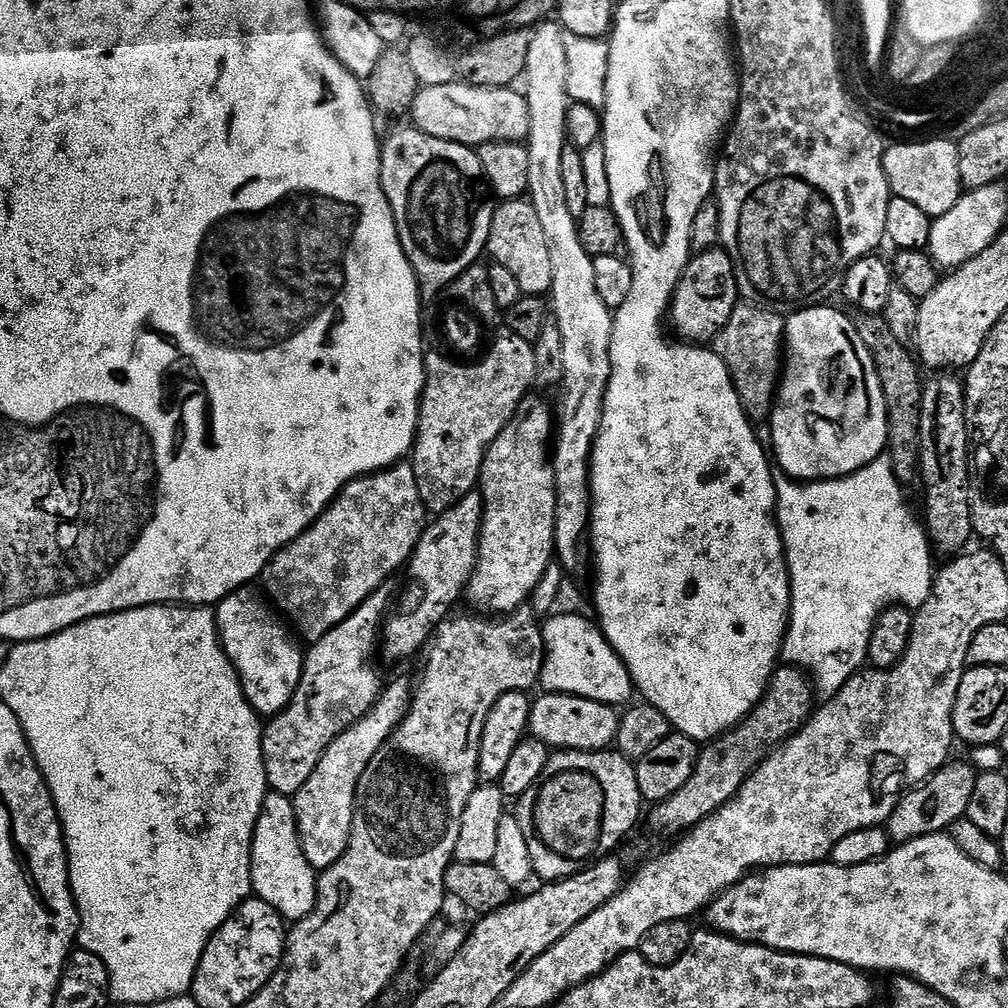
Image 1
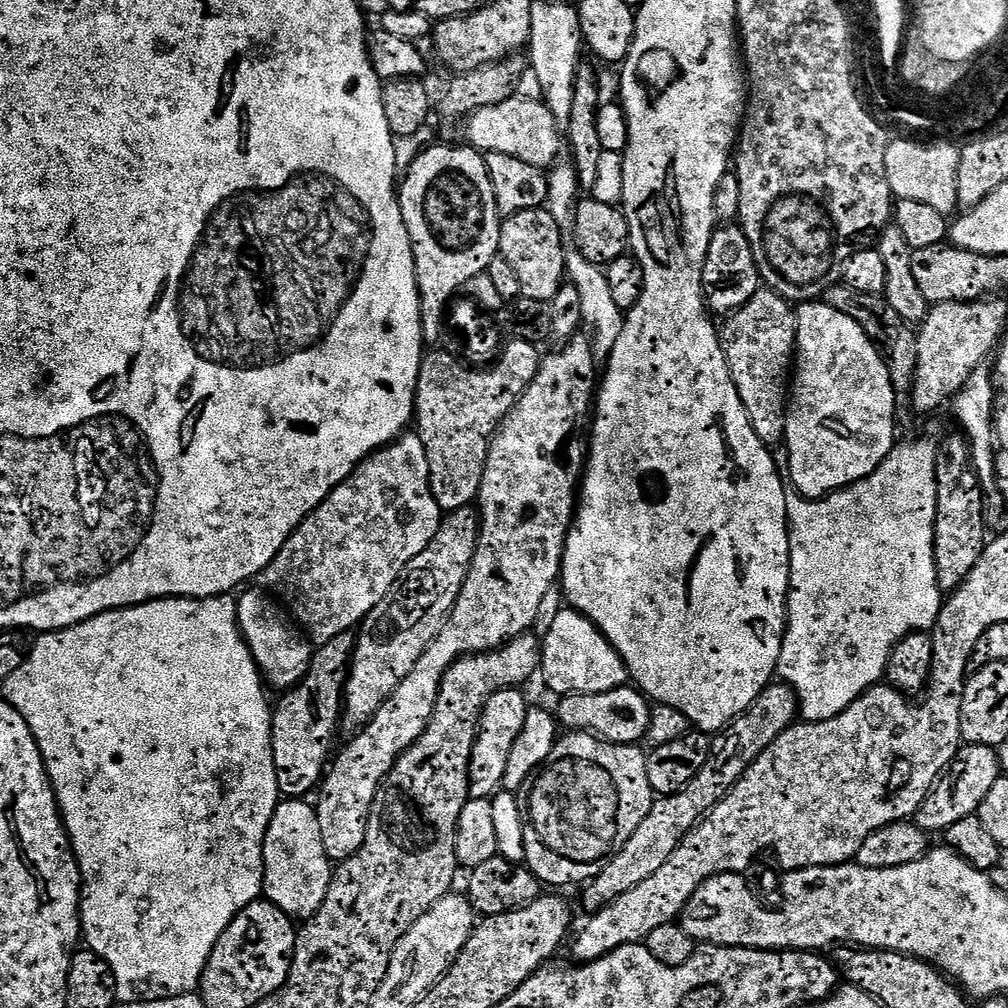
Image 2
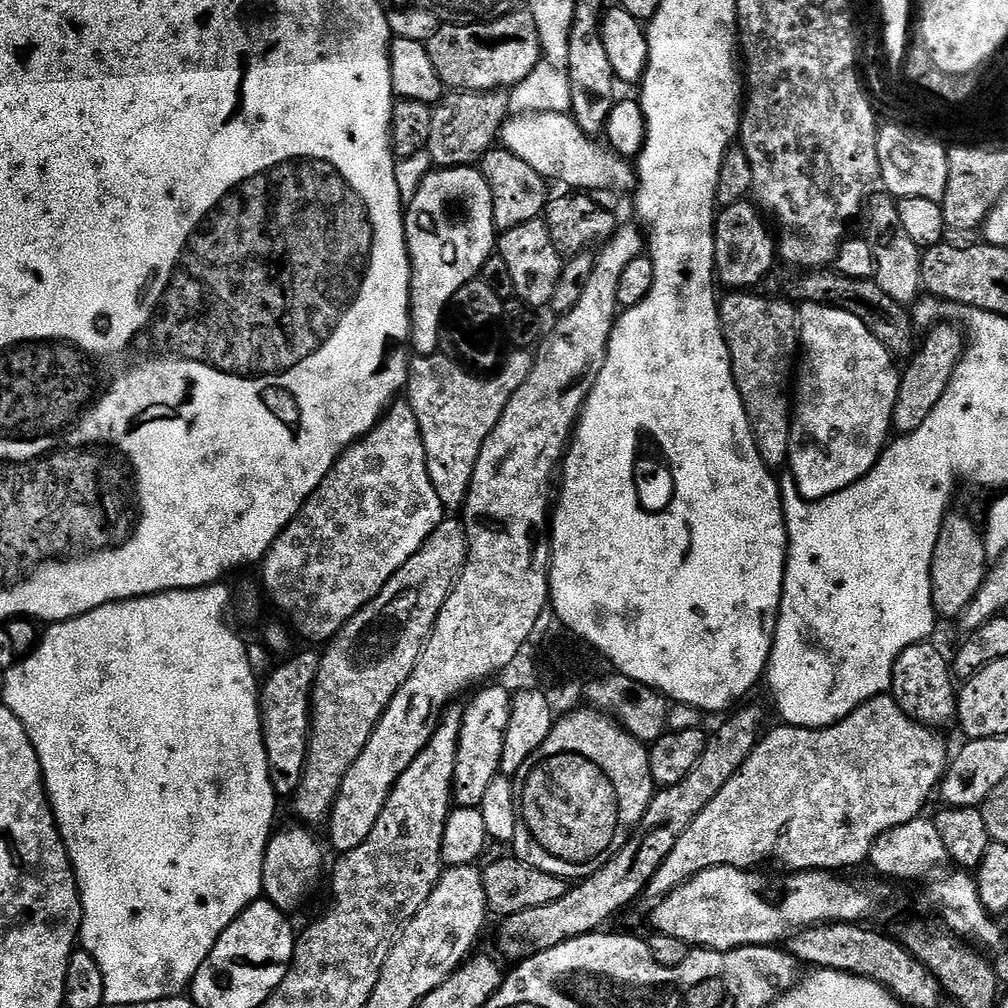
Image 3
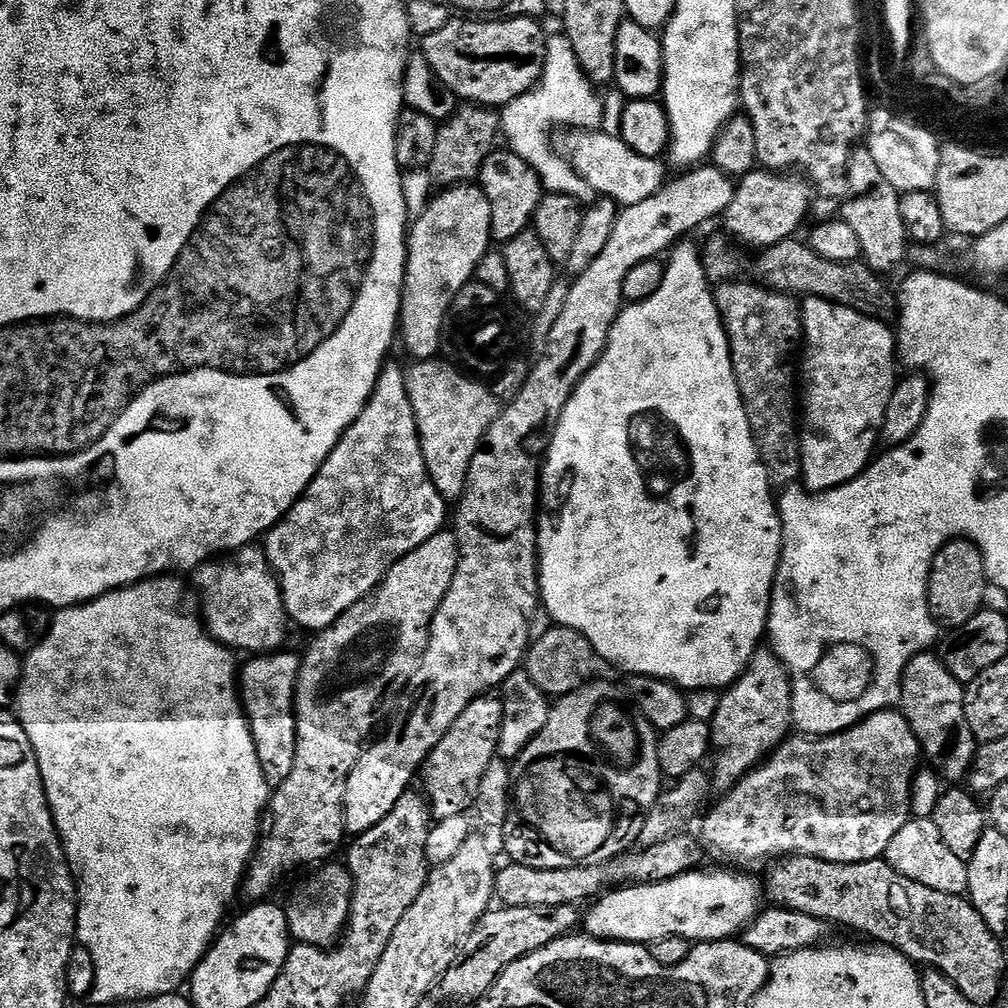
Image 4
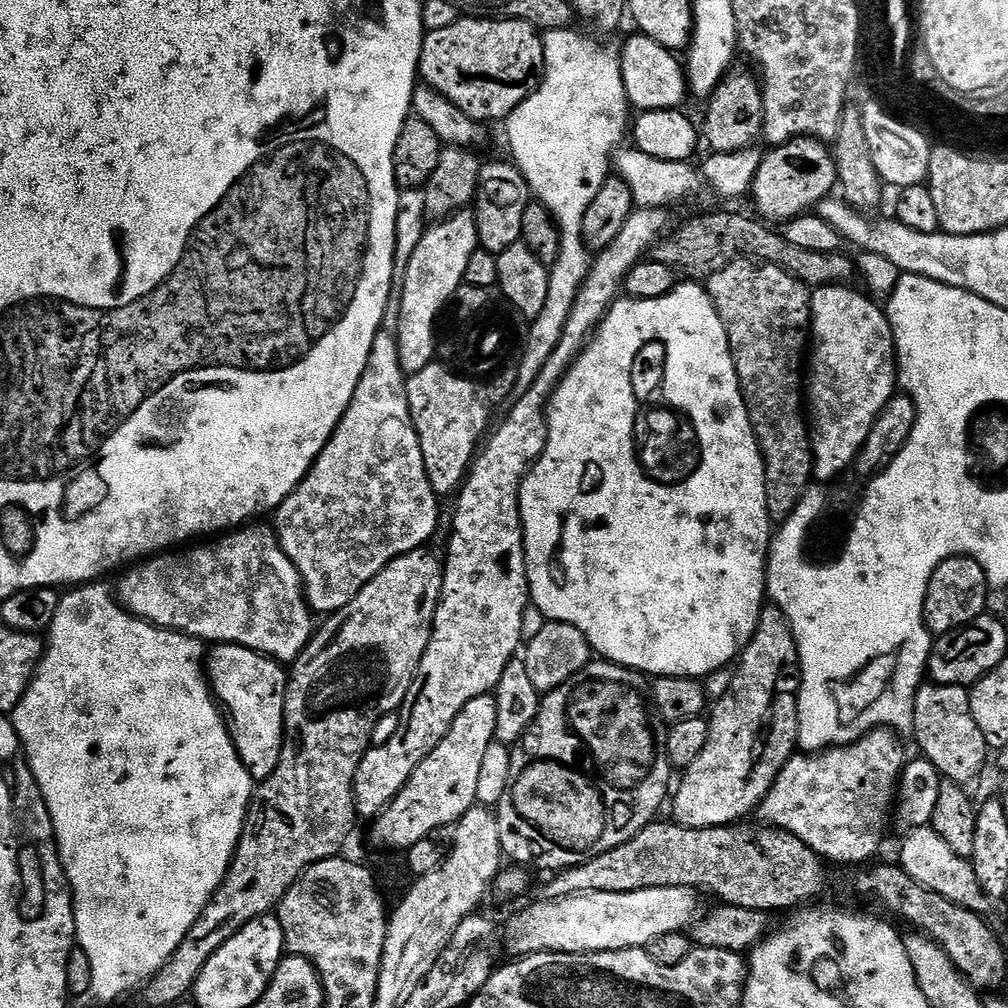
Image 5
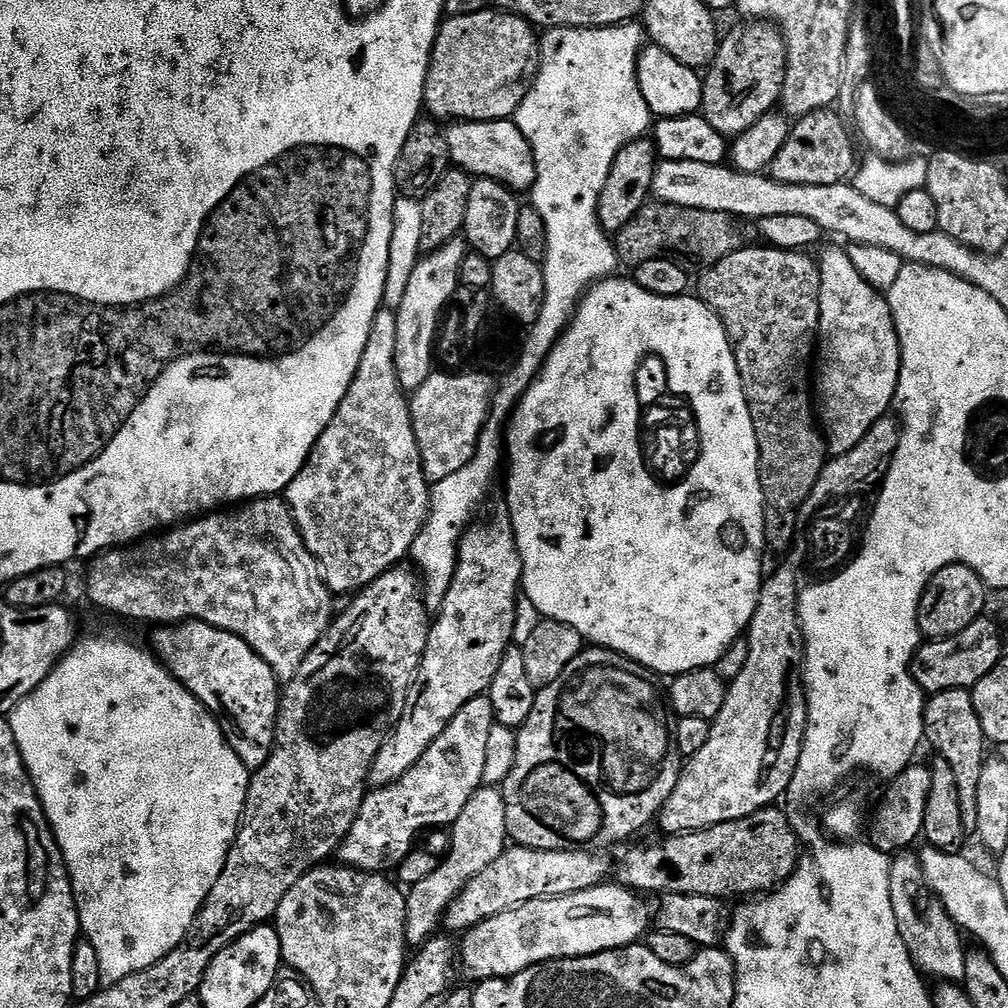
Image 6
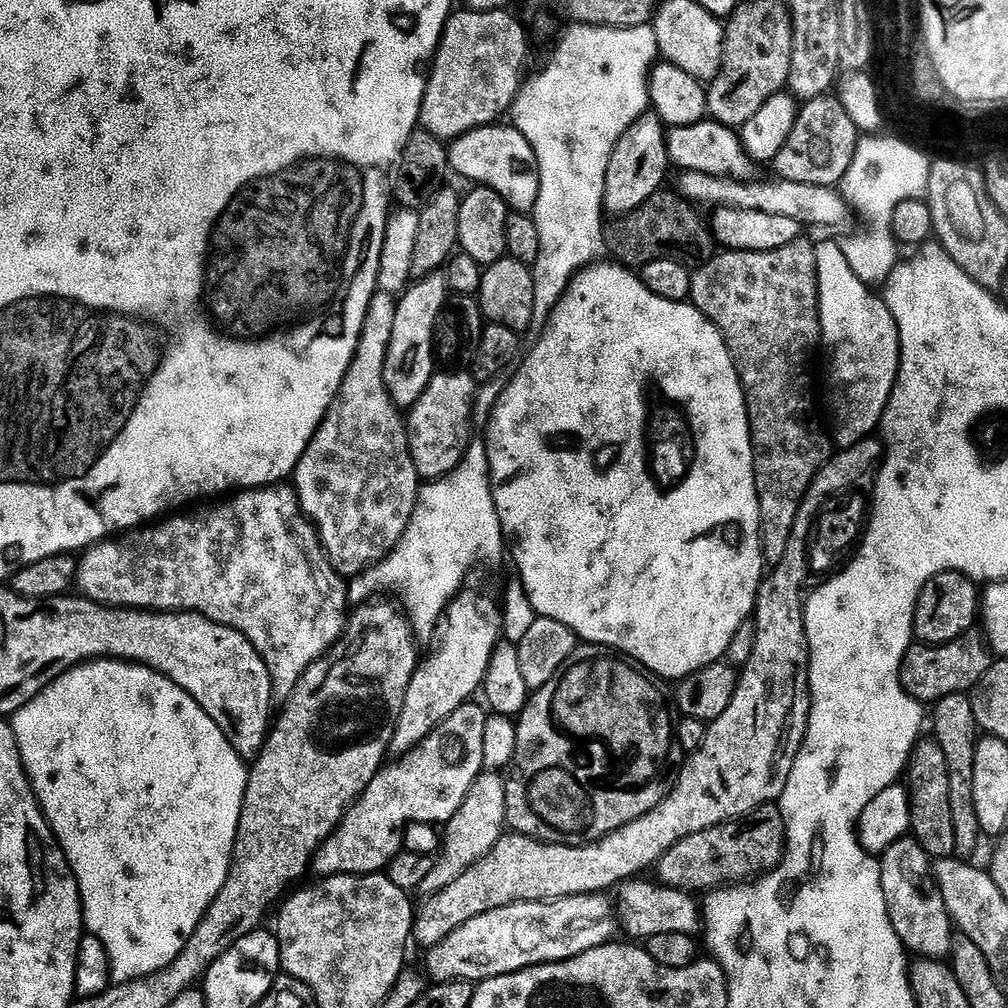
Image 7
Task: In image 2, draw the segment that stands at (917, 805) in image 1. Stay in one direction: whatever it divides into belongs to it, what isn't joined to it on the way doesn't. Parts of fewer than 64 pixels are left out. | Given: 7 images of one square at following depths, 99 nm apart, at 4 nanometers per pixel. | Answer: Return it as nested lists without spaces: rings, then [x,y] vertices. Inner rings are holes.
[[[964,744],[952,759],[952,763],[945,768],[944,775],[926,794],[920,809],[916,811],[914,822],[923,832],[929,834],[947,833],[948,828],[954,826],[954,822],[979,813],[982,798],[986,798],[990,786],[994,786],[1001,774],[997,749],[985,744]]]

